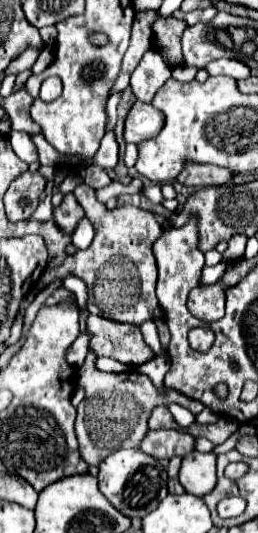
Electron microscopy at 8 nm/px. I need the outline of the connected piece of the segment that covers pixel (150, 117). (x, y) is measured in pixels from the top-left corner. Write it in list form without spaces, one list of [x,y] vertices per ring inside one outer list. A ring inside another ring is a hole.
[[[135,102],[125,118],[125,142],[127,144],[139,144],[141,140],[149,140],[161,132],[161,124],[165,124],[165,118],[157,108],[145,102]]]

